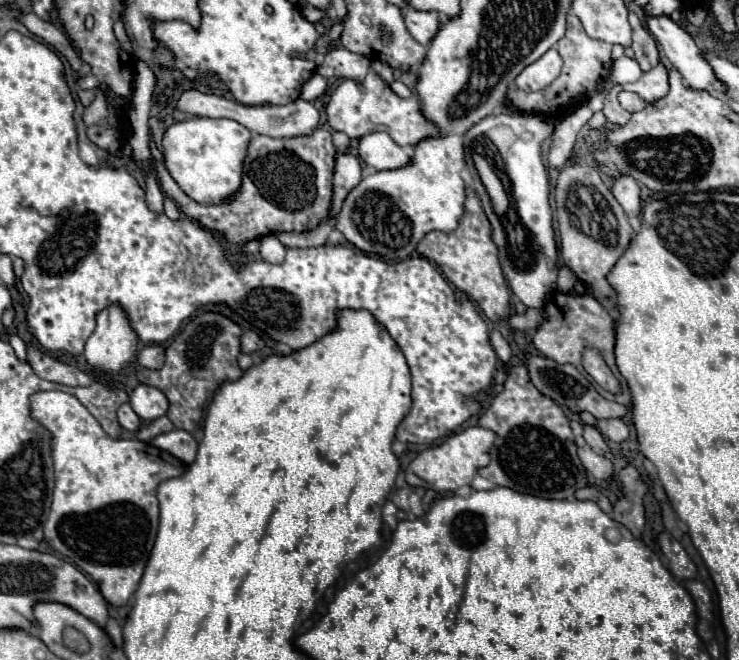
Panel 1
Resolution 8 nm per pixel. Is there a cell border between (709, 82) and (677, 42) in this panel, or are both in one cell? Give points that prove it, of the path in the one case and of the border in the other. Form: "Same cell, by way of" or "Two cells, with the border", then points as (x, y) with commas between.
Same cell, by way of (689, 65)

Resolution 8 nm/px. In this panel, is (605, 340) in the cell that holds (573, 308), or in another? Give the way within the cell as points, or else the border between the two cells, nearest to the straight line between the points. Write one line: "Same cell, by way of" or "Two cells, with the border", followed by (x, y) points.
Same cell, by way of (584, 326)

